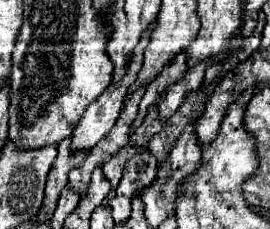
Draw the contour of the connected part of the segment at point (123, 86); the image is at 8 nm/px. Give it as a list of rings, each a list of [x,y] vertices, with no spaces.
[[[143,34],[143,42],[139,42],[139,46],[135,46],[135,50],[133,50],[133,58],[131,58],[127,76],[121,82],[111,84],[87,108],[87,114],[83,114],[83,122],[79,122],[79,126],[75,128],[73,138],[71,138],[71,152],[89,152],[115,126],[119,112],[123,108],[125,92],[135,82],[137,72],[141,70],[145,46],[147,46],[147,34]]]

